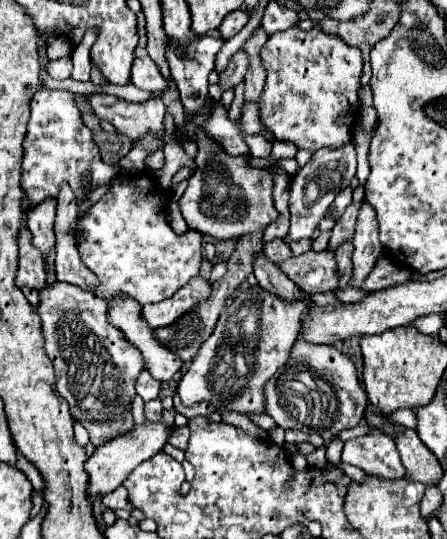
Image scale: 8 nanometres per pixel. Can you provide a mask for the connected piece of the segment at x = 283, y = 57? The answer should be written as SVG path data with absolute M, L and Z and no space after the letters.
M318 26L312 30L290 28L268 38L262 46L262 62L266 66L266 84L260 96L262 124L274 132L276 140L292 142L300 150L316 152L326 146L342 146L352 138L352 126L358 116L358 90L360 90L360 72L362 72L362 54L358 48L342 44L336 36L326 36Z

